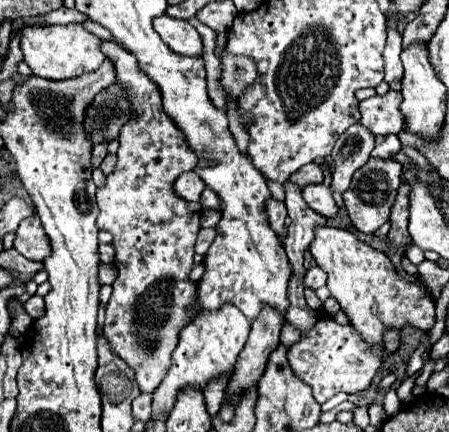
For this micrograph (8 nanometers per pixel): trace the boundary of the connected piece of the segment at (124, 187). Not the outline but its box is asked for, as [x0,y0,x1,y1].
[97,41,201,393]

